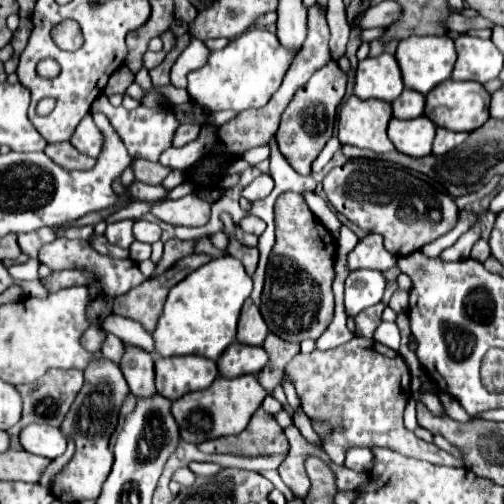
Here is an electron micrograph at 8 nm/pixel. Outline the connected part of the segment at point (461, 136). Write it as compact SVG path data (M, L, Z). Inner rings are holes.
M438 128L436 130L436 138L434 138L434 144L432 144L432 154L440 156L440 154L446 154L450 152L452 148L456 148L458 144L462 144L466 140L466 132L452 132L452 130L444 130L444 128Z

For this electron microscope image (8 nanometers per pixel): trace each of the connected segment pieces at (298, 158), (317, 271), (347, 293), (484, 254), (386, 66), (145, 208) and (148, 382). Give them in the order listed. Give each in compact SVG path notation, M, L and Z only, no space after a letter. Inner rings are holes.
M328 62L326 66L322 66L312 74L312 78L296 92L294 100L284 110L280 128L276 132L276 140L278 140L280 152L286 156L286 160L298 174L304 174L304 176L310 174L310 164L322 152L326 142L332 138L336 108L342 102L344 92L346 92L344 70L336 62Z
M284 192L274 206L276 242L266 268L266 284L262 290L260 312L270 332L288 342L304 338L320 338L334 316L334 258L336 240L318 218L310 212L304 198L296 192ZM310 276L310 278L308 278Z
M358 268L356 272L350 272L350 276L346 278L346 290L344 290L346 316L354 318L364 308L378 304L382 300L384 286L386 286L386 280L378 270Z
M479 239L471 250L471 258L484 262L491 255L488 241Z
M382 52L376 58L366 58L356 68L354 94L358 98L378 98L392 102L404 90L402 74L396 58Z
M131 202L127 207L114 212L112 216L106 218L106 222L114 222L114 220L123 219L141 219L146 213L150 211L152 202Z
M124 344L124 354L120 360L120 370L136 398L150 398L156 394L154 386L154 358L150 352Z

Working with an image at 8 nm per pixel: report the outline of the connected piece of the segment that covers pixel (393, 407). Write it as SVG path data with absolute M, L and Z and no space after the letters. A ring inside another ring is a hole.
M356 336L348 344L332 348L332 350L314 350L310 354L298 352L288 362L284 372L292 380L296 392L298 392L298 398L302 402L302 410L312 418L328 420L334 426L334 434L330 438L324 438L324 450L334 464L344 464L344 452L350 446L366 448L366 446L376 444L376 446L388 446L392 450L398 450L400 454L410 456L410 458L428 460L438 466L452 466L452 468L462 466L462 460L440 450L434 442L420 440L414 432L410 432L404 426L403 415L411 391L410 370L396 350L390 350L376 340Z

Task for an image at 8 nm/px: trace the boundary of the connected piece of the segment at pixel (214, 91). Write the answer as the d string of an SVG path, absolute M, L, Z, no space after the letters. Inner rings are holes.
M248 30L242 36L230 40L222 50L210 52L208 64L188 74L188 94L194 102L208 106L210 110L248 110L268 104L272 94L280 88L280 82L294 60L292 52L276 40L276 34L268 30Z

